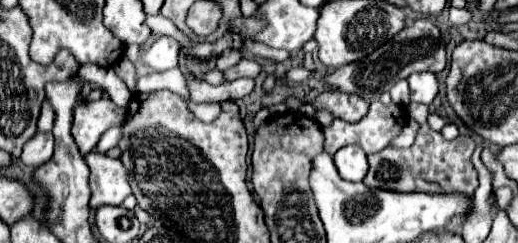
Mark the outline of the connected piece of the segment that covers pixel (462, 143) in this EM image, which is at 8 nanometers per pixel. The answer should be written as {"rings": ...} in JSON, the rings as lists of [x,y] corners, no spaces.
{"rings":[[[421,123],[417,139],[409,149],[387,147],[387,151],[379,151],[369,155],[369,173],[363,179],[367,187],[383,187],[389,191],[423,191],[423,193],[453,193],[461,191],[473,197],[477,187],[477,173],[471,163],[473,155],[473,139],[457,137],[453,141],[443,139],[437,131],[433,131],[427,123]]]}

